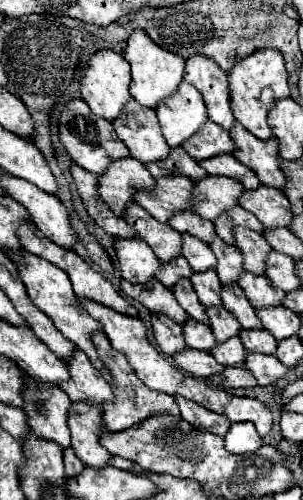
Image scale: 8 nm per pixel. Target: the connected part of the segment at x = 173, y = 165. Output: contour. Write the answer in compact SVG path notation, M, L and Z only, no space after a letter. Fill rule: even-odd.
M174 148L166 160L160 160L160 162L154 162L154 164L146 164L146 168L156 178L168 176L168 174L182 174L182 176L198 182L198 180L208 176L208 172L192 156L188 156L182 148Z

